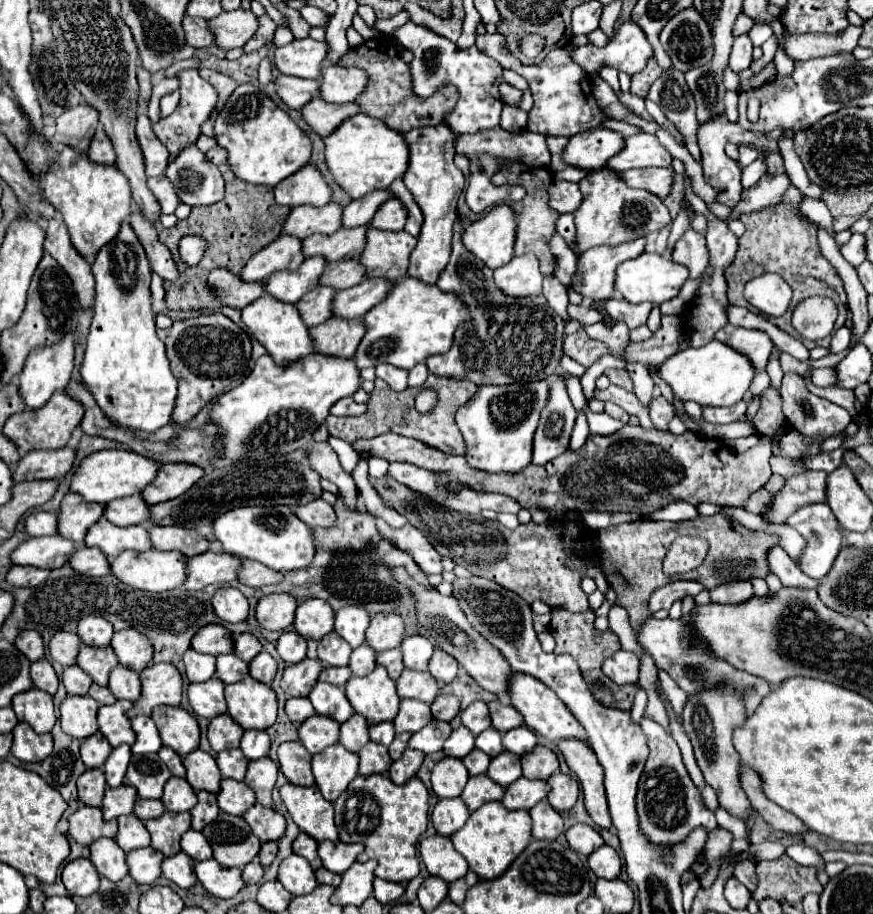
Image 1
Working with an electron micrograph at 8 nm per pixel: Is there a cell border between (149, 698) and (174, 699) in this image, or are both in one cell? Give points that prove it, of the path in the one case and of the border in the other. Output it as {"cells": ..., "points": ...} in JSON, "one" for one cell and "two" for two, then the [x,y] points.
{"cells":"one","points":[[161,699]]}

